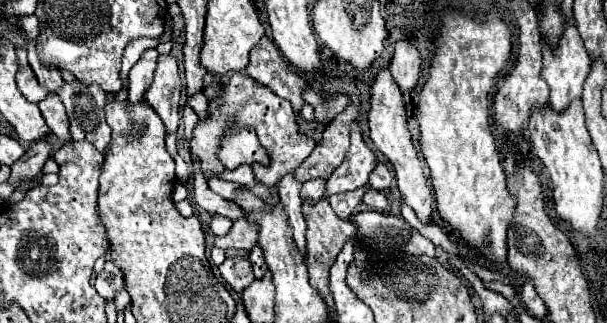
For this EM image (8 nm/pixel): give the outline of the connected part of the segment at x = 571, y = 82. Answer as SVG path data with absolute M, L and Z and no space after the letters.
M571 20L569 26L565 28L565 38L561 38L561 46L557 46L557 54L549 54L549 50L545 50L545 44L543 44L543 70L541 70L541 78L551 88L551 108L555 112L567 110L573 100L581 98L583 82L589 76L589 68L591 68L589 54L585 54L585 46L581 46L581 38L579 38L577 28L573 26L573 20Z

